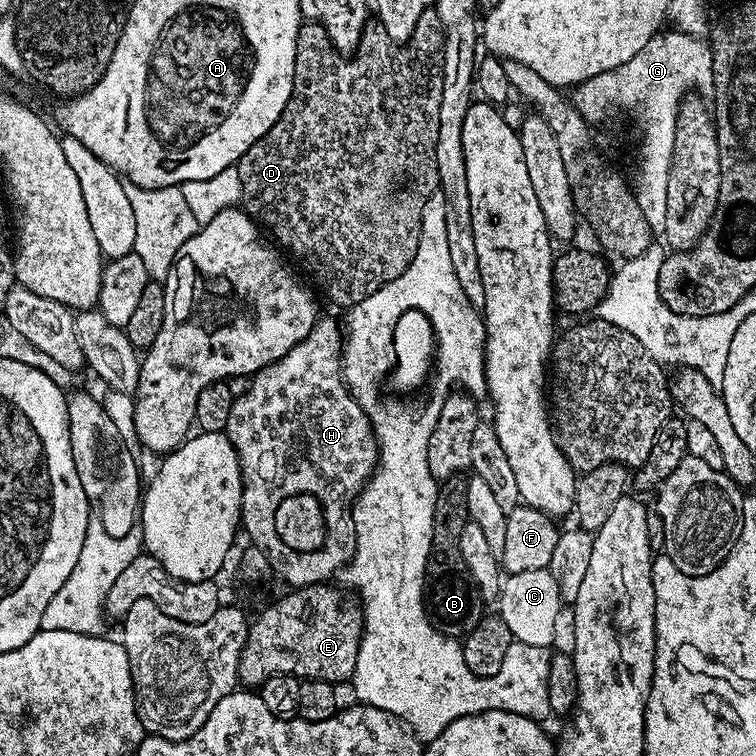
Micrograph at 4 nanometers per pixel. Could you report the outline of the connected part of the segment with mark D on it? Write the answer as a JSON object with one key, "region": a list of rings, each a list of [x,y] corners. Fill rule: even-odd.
{"region":[[[432,10],[427,11],[424,16],[419,18],[416,29],[413,30],[407,43],[396,43],[387,36],[386,30],[379,22],[368,22],[364,27],[360,42],[355,45],[354,55],[351,58],[338,58],[338,52],[321,24],[301,23],[296,53],[294,54],[294,86],[290,102],[286,106],[286,110],[282,110],[278,122],[274,122],[274,126],[270,126],[270,130],[265,136],[258,138],[260,144],[254,142],[256,148],[250,146],[252,152],[246,150],[248,160],[238,161],[242,210],[247,216],[251,216],[257,225],[263,226],[265,229],[269,228],[276,235],[277,241],[275,240],[275,243],[281,249],[289,248],[297,256],[304,263],[305,270],[312,275],[313,282],[334,303],[340,304],[341,309],[361,304],[386,282],[401,276],[410,266],[410,262],[418,250],[422,214],[428,211],[430,201],[437,195],[440,188],[438,158],[436,157],[439,108],[436,107],[436,104],[442,106],[442,78],[444,74],[438,67],[438,61],[441,59],[443,46],[444,29],[440,27],[440,20]]]}

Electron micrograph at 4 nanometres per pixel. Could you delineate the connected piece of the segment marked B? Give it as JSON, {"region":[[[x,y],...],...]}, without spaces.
{"region":[[[464,474],[449,476],[437,487],[428,570],[424,577],[424,603],[428,609],[428,619],[438,631],[457,638],[467,636],[470,630],[474,630],[474,626],[478,626],[485,611],[483,608],[486,608],[462,558],[462,526],[470,523],[466,506],[467,489],[468,476]]]}

